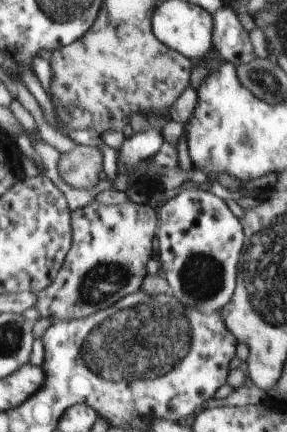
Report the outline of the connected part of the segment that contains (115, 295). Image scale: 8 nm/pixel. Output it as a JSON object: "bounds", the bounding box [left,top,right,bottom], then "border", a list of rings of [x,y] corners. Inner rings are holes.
{"bounds":[35,199,160,320],"border":[[[94,199],[87,206],[83,208],[76,208],[73,213],[73,246],[68,252],[65,259],[65,265],[61,269],[57,278],[54,280],[52,286],[44,288],[38,296],[37,304],[35,308],[39,312],[41,317],[53,317],[58,320],[81,320],[93,316],[99,311],[104,311],[113,305],[116,305],[121,299],[124,299],[127,295],[136,293],[139,289],[142,289],[146,276],[148,275],[148,261],[153,258],[154,255],[154,237],[157,237],[157,229],[159,228],[160,219],[156,210],[152,209],[148,204],[137,204],[134,200],[128,200],[126,203],[120,205],[106,205],[105,203],[96,202]]]}

